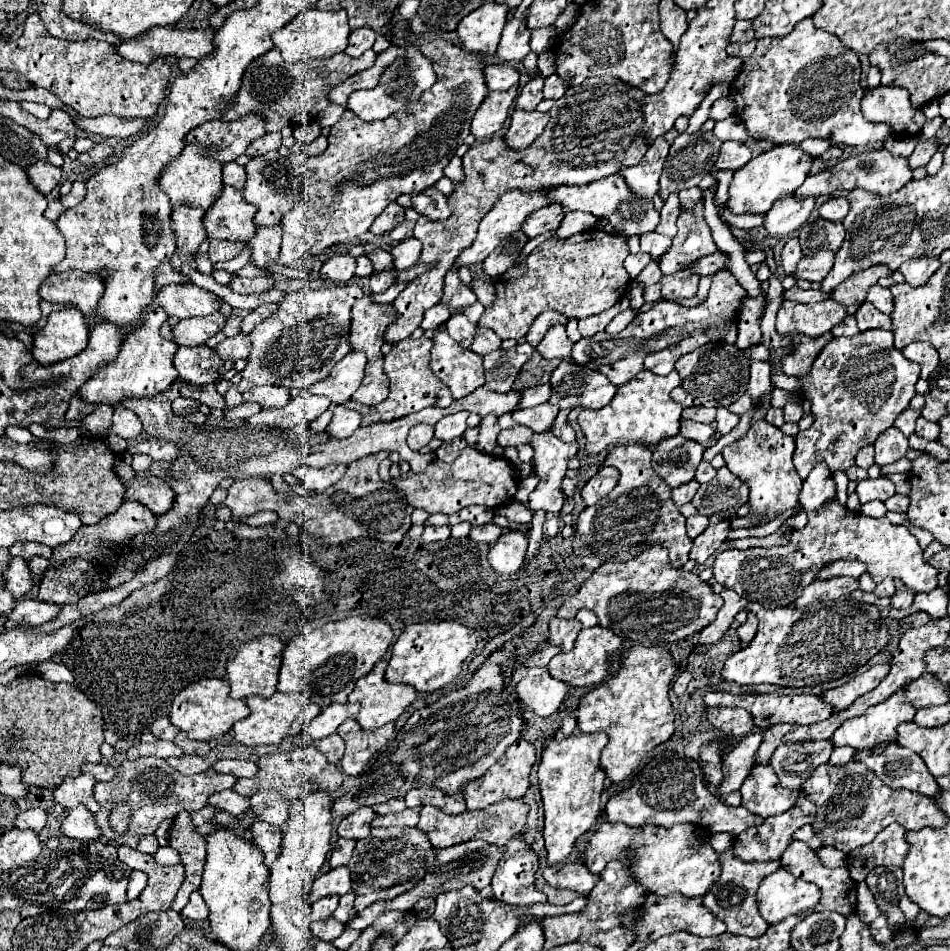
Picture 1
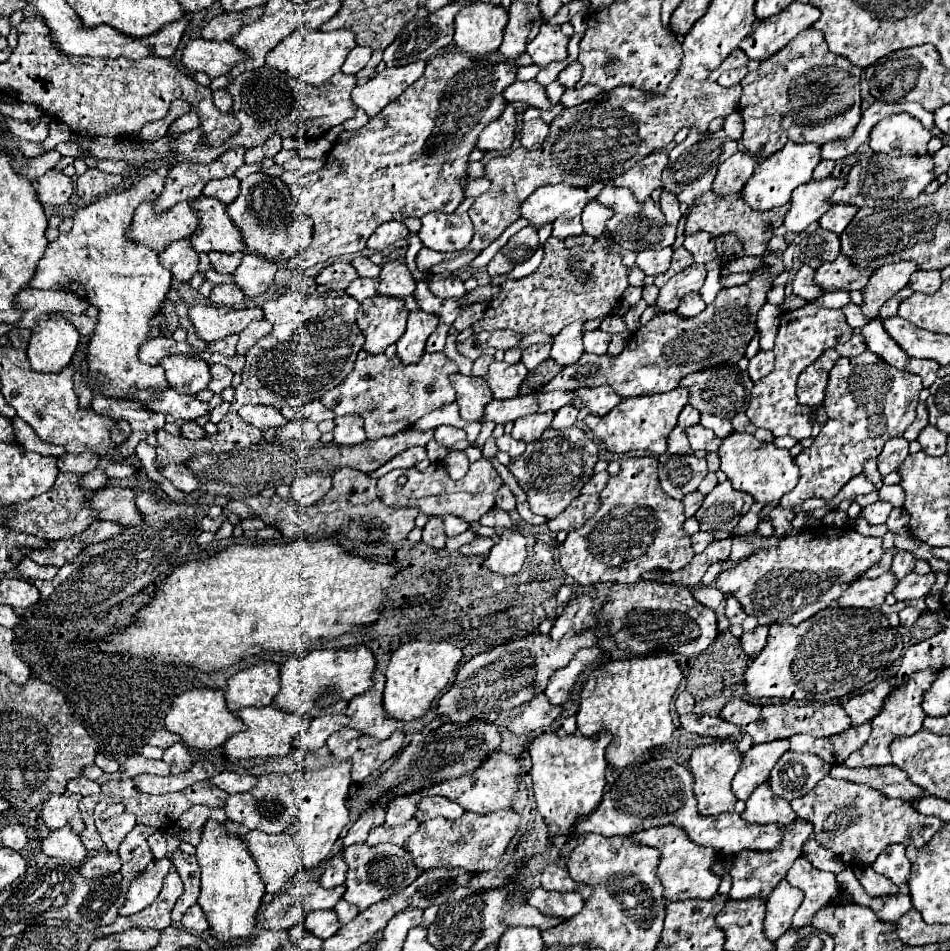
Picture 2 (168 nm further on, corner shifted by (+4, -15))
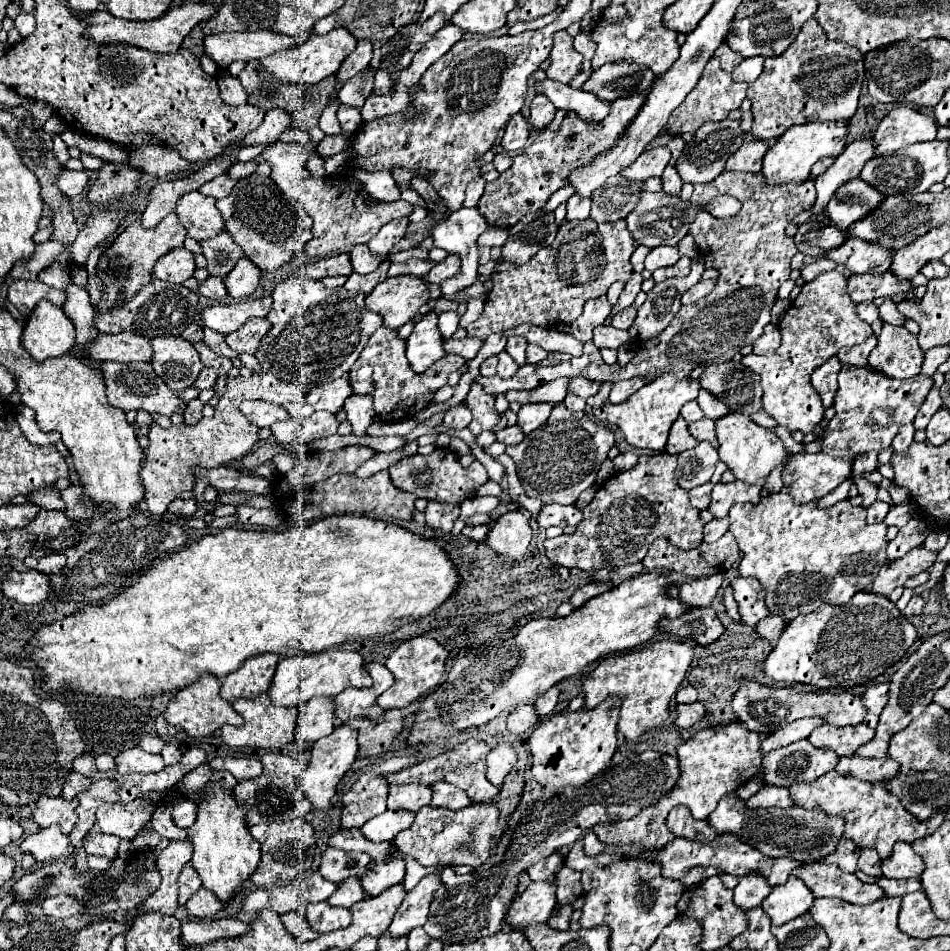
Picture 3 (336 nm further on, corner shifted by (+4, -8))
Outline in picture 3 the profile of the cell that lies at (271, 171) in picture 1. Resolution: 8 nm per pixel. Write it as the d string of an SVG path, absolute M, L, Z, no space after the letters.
M250 175L240 179L228 197L216 201L216 207L226 219L226 231L262 271L282 267L312 237L312 217L294 199L286 197L270 177Z

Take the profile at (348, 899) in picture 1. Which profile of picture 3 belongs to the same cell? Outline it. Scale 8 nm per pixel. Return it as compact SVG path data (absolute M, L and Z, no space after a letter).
M348 877L346 881L338 883L338 891L328 899L328 903L350 909L356 901L362 901L364 897L366 895L362 893L362 887L358 885L358 877Z

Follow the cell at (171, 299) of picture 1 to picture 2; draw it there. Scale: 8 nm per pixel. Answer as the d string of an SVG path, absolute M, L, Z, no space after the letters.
M192 306L188 312L198 336L206 342L240 334L252 320L262 320L262 308L214 308L214 306Z

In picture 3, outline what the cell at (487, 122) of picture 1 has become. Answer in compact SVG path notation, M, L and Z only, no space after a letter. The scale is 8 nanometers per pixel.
M516 113L516 115L510 117L510 121L508 121L506 129L504 129L504 137L502 137L500 147L504 151L522 149L526 145L526 141L528 141L528 133L530 133L530 129L528 129L526 119L522 117L522 113Z

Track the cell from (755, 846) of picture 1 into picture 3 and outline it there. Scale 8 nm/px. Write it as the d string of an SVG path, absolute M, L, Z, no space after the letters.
M748 873L738 877L738 885L734 887L734 903L746 911L750 907L758 907L770 895L770 891L772 885L766 877L760 873Z

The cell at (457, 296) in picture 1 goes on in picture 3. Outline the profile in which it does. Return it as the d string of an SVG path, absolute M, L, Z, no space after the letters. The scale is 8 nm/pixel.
M448 255L444 261L436 263L436 265L430 269L430 273L428 273L426 279L428 279L428 283L436 283L436 285L440 285L442 281L454 277L458 271L460 271L458 255Z

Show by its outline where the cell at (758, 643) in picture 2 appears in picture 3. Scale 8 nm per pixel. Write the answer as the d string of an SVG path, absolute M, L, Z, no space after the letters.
M768 615L766 619L762 619L758 625L756 625L756 633L764 639L768 639L770 643L774 643L780 633L782 633L782 625L784 625L784 619L776 617L776 615Z

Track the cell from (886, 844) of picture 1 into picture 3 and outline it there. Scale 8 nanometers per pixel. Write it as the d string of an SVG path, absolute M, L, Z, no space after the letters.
M898 841L890 853L888 859L882 861L882 873L888 879L918 879L920 873L924 869L922 859L912 853L910 843L902 843Z

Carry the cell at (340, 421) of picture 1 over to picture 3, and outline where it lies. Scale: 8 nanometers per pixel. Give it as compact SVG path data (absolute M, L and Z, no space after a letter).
M350 395L344 403L346 419L352 425L354 435L366 435L366 429L374 421L374 409L372 409L372 397L366 395Z

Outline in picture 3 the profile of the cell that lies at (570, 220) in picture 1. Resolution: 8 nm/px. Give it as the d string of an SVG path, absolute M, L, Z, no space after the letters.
M614 175L592 193L590 217L596 223L624 219L624 215L634 209L634 203L638 203L638 193L638 185L626 181L622 175Z

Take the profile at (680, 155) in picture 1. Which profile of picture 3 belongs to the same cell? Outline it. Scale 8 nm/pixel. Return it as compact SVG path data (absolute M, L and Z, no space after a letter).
M724 119L724 121L710 121L698 127L698 131L694 133L694 139L690 143L686 143L682 157L678 157L674 161L674 167L678 171L678 175L682 177L684 183L708 183L714 177L718 177L724 171L726 165L726 157L730 157L732 153L738 151L738 147L742 145L742 129L740 129L740 121L732 121L732 119Z

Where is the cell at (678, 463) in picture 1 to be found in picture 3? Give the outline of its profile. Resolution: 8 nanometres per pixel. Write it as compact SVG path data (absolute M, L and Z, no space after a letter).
M700 443L696 449L682 451L678 455L676 483L686 491L708 483L716 463L718 463L718 451L710 443Z

